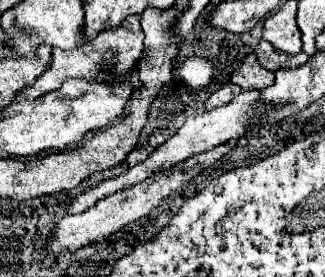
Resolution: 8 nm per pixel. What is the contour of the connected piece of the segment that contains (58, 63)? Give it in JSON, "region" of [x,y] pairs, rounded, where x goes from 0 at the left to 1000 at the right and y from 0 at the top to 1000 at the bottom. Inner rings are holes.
{"region":[[[394,58],[369,94],[338,101],[332,116],[308,116],[289,144],[258,152],[252,166],[240,166],[234,181],[166,181],[166,217],[154,231],[154,245],[129,267],[129,282],[117,282],[105,296],[98,318],[80,325],[80,354],[123,354],[142,332],[178,325],[191,310],[197,289],[209,282],[302,282],[302,289],[345,289],[363,274],[382,274],[412,231],[418,217],[437,202],[437,152],[443,152],[443,116],[431,94],[431,58]]]}

